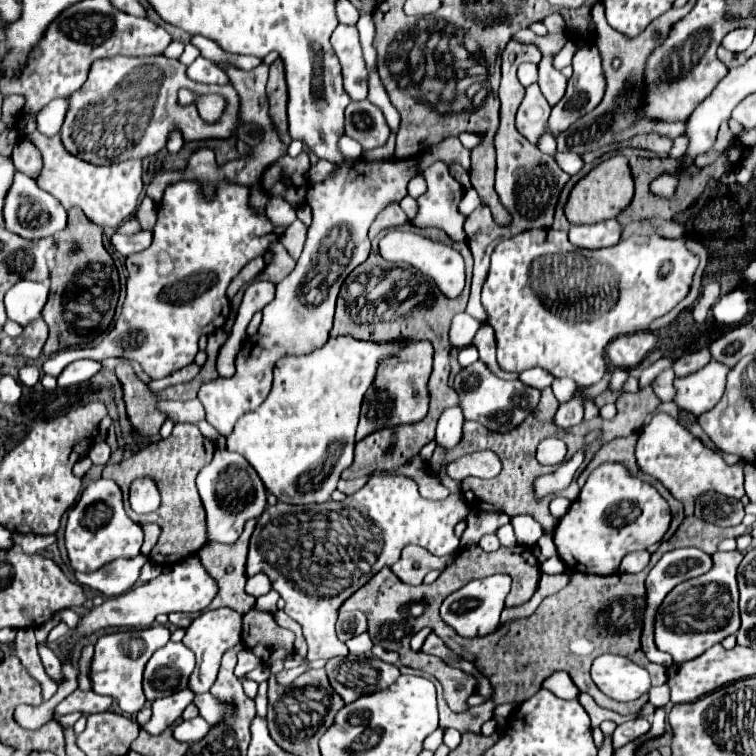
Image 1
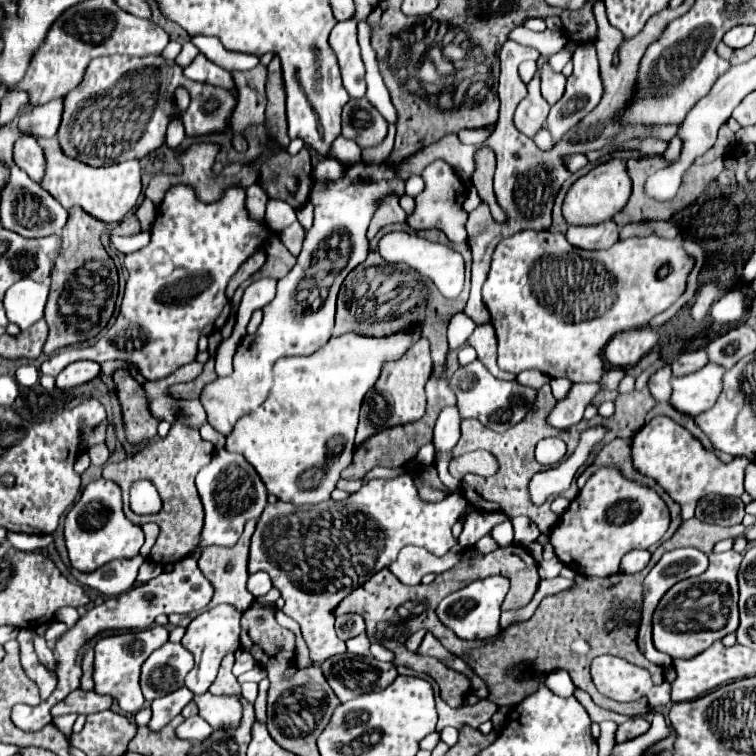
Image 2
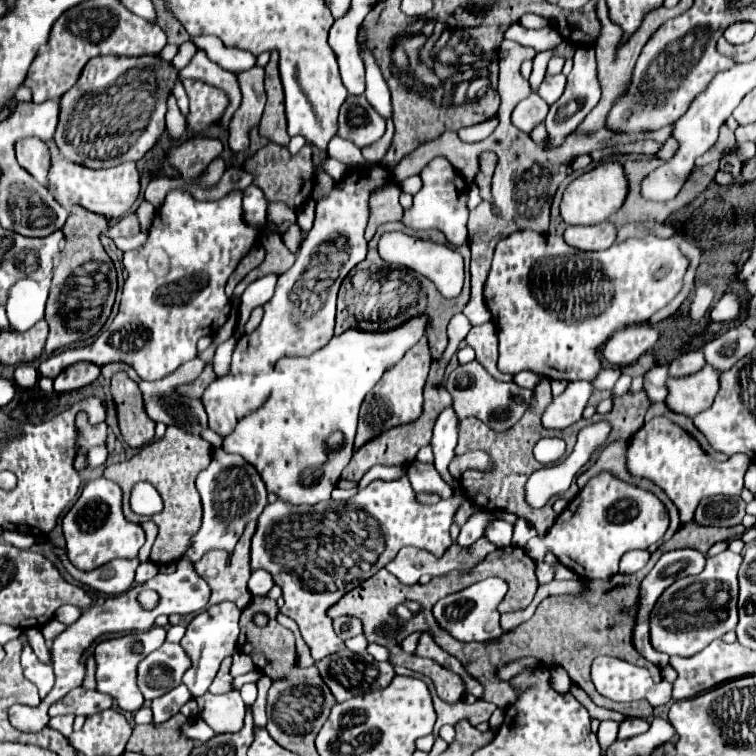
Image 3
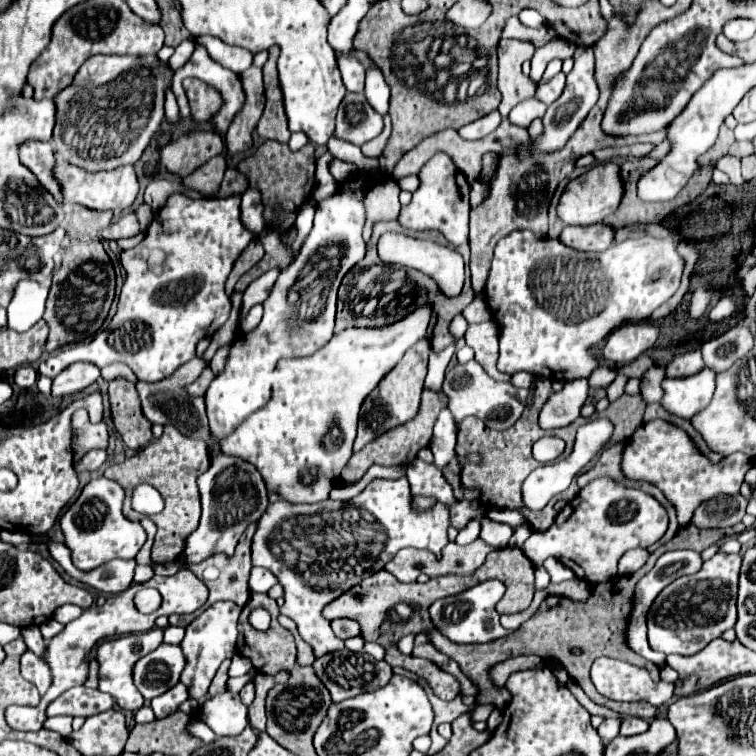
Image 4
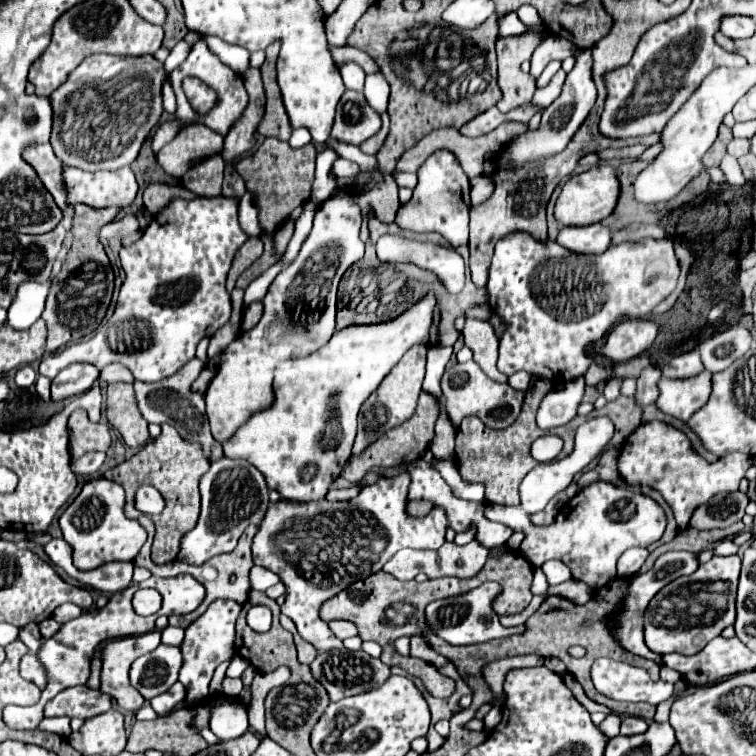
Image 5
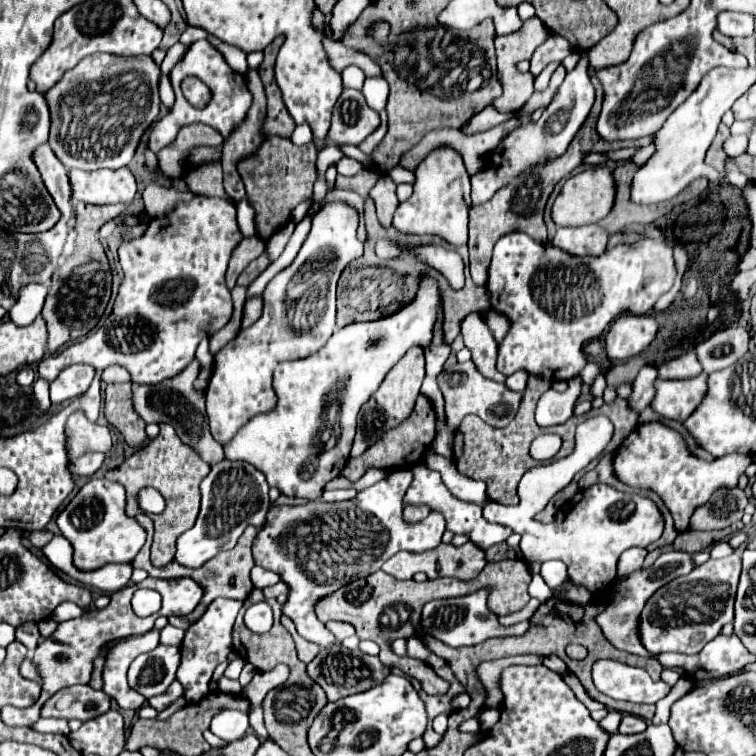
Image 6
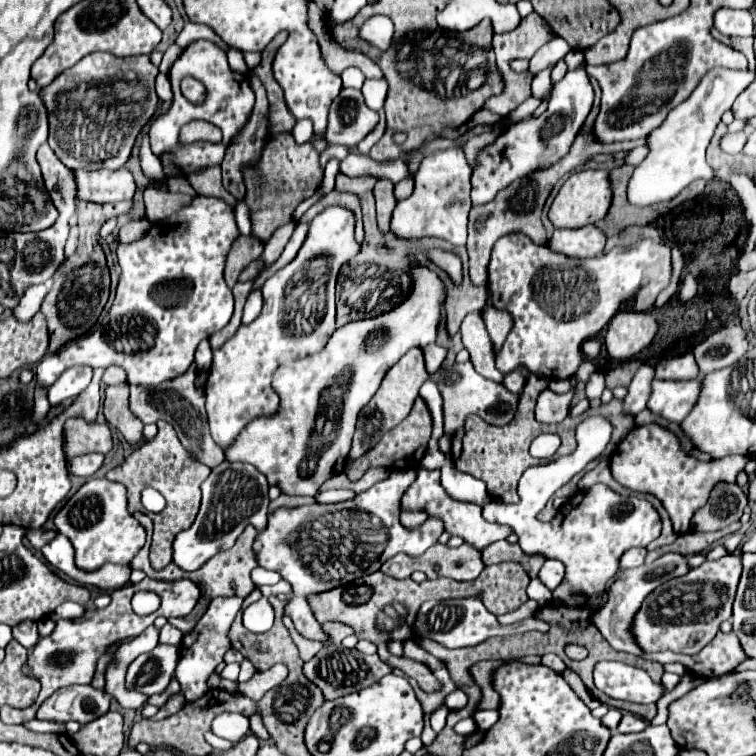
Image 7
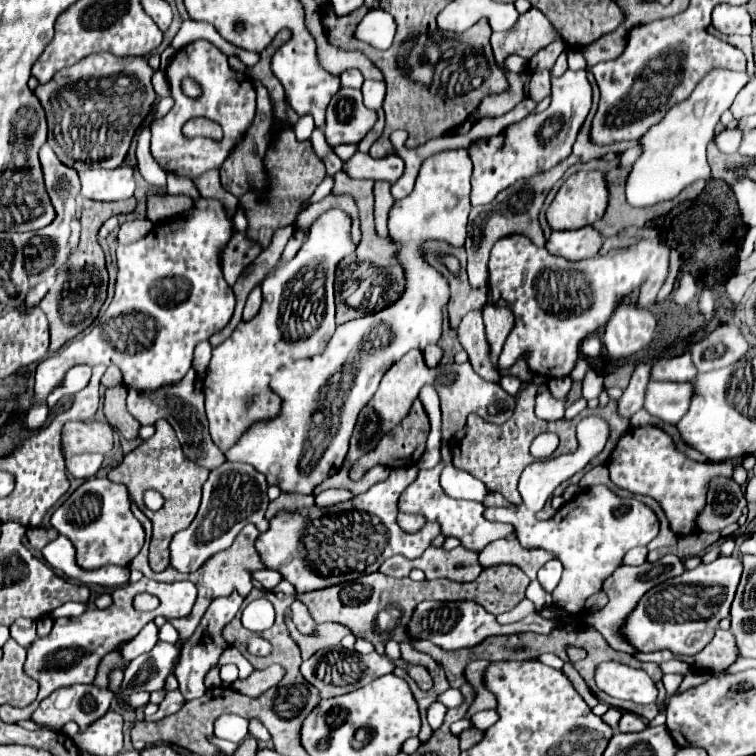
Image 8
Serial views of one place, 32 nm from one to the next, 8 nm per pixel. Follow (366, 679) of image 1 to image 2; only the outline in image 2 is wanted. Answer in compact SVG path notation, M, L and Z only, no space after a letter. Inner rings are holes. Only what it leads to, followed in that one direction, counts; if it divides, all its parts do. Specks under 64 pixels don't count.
M352 652L336 654L324 660L320 668L340 702L372 690L382 690L398 676L390 662L378 662L370 654L354 658Z

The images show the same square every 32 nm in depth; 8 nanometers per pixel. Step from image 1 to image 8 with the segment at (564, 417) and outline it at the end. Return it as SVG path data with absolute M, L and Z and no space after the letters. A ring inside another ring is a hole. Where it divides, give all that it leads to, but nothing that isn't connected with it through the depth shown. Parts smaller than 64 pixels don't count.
M550 392L536 396L536 416L542 420L562 420L564 416L564 398L554 400Z

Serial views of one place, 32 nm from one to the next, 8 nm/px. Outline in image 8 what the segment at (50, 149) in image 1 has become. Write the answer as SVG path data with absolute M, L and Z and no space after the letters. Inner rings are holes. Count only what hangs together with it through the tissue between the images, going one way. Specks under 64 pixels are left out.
M122 164L114 170L84 170L80 182L82 194L90 200L126 200L134 194L134 168Z

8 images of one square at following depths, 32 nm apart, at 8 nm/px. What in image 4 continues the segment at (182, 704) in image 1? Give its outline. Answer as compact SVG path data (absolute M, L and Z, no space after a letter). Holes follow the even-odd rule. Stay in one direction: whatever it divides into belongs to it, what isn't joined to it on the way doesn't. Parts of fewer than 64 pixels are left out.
M176 684L174 688L170 688L168 692L164 692L162 696L156 696L152 700L152 710L156 714L156 718L164 718L172 712L178 710L178 706L188 698L188 692L186 692L186 686L184 684Z

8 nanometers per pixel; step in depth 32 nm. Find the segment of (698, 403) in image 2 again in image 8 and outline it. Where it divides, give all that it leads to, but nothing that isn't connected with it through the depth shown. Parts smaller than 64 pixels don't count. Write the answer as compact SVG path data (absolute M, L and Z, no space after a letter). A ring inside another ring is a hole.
M648 382L644 410L666 424L676 424L686 412L692 396L692 384L684 382Z

